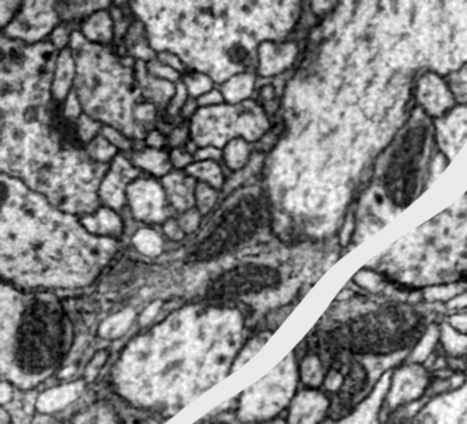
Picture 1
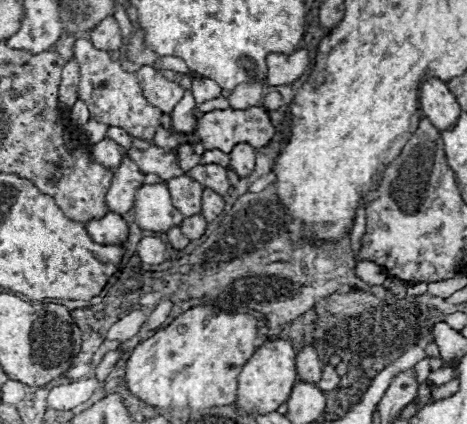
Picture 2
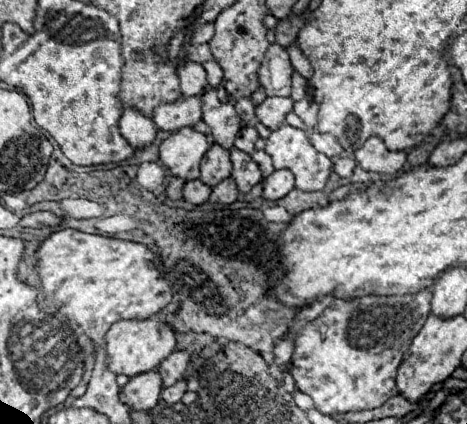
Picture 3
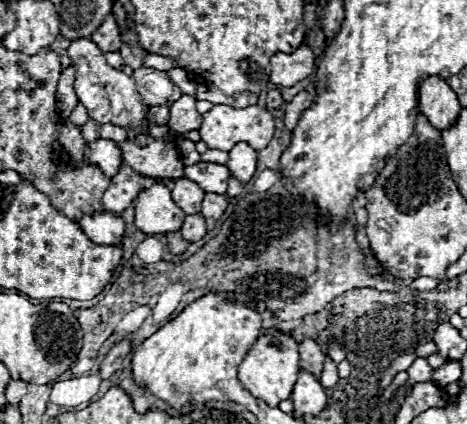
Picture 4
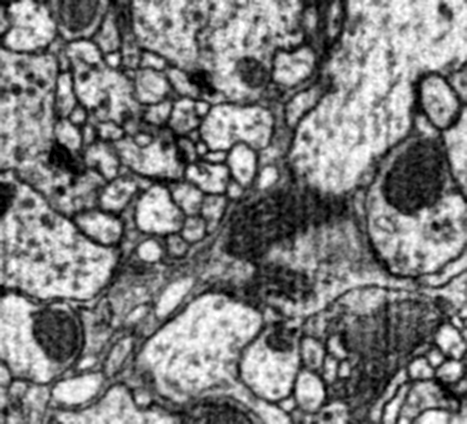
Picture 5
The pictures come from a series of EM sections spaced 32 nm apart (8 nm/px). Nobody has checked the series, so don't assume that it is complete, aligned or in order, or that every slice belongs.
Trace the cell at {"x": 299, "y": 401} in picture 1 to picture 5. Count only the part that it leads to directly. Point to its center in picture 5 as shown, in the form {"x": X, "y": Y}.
{"x": 311, "y": 395}

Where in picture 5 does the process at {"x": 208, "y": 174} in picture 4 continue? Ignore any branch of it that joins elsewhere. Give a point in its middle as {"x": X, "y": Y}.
{"x": 212, "y": 178}

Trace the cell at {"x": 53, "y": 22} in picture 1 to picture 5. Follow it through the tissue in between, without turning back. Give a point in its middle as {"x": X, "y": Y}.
{"x": 32, "y": 30}

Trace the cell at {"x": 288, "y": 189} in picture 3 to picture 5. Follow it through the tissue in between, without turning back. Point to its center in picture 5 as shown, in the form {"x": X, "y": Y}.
{"x": 242, "y": 159}

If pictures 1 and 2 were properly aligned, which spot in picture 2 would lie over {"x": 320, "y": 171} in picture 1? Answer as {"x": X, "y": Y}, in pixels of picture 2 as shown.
{"x": 328, "y": 180}

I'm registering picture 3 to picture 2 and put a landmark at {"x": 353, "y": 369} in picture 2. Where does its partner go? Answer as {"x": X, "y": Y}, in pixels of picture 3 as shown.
{"x": 196, "y": 406}

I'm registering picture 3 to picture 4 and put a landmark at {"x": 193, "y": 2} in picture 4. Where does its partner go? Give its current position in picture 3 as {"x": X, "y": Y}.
{"x": 363, "y": 42}

